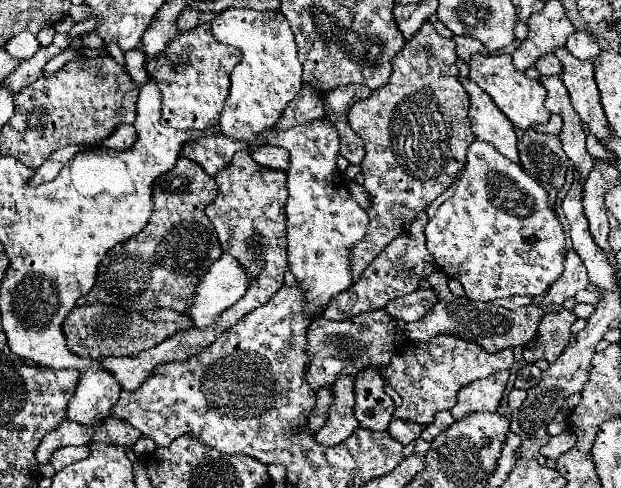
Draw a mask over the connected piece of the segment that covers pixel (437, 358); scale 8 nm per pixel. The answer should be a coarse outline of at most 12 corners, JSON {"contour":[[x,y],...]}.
{"contour":[[454,336],[408,342],[382,368],[392,416],[428,426],[462,386],[510,370]]}

